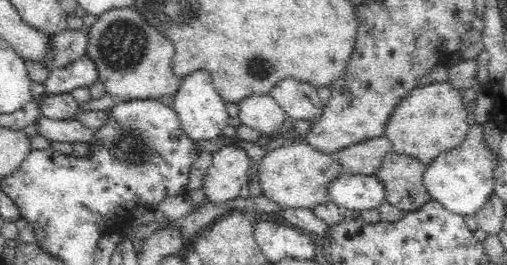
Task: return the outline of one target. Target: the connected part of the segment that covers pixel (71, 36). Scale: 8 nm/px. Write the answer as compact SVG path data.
M89 28L82 30L61 30L49 38L49 59L45 64L48 71L55 68L64 68L82 55L86 55L86 45L89 37Z

